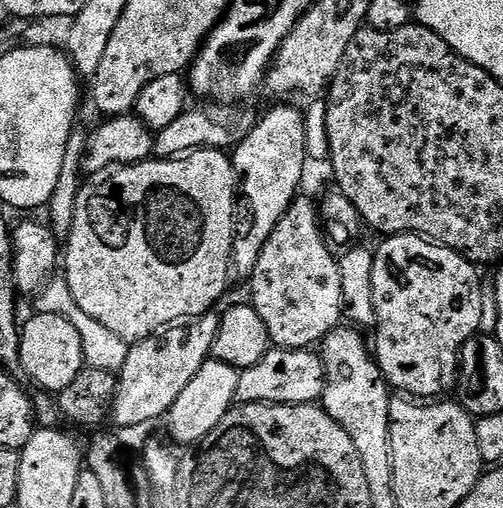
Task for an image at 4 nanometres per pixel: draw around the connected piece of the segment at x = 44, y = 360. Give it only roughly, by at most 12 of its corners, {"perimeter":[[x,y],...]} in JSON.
{"perimeter":[[36,312],[20,328],[20,368],[58,394],[85,368],[66,318]]}

